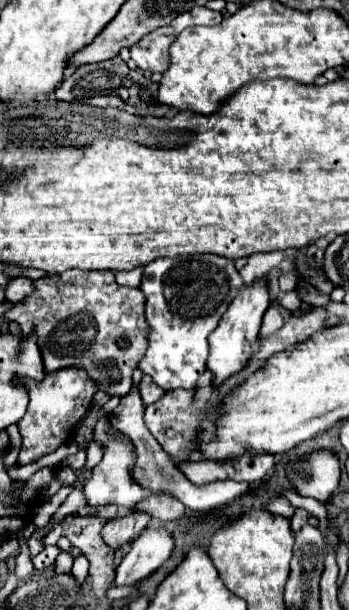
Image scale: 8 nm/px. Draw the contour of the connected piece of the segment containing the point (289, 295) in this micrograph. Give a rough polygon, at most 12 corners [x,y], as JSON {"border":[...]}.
{"border":[[280,292],[276,302],[286,310],[298,310],[300,298],[296,292]]}

